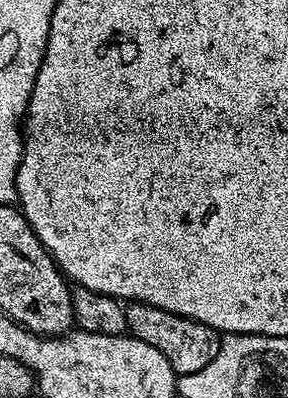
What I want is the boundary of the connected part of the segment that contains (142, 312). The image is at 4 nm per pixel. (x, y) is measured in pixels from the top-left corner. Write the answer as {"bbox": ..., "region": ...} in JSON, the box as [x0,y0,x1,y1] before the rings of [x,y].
{"bbox":[126,303,221,375],"region":[[[131,303],[126,313],[127,331],[134,338],[145,341],[145,345],[153,345],[153,349],[160,351],[179,375],[197,373],[197,369],[205,369],[205,365],[217,357],[221,335],[209,325],[201,325],[196,319],[186,319],[148,303]]]}

